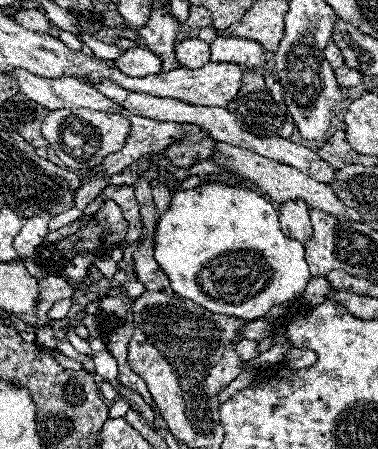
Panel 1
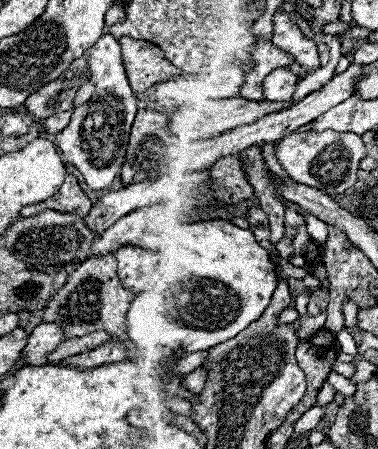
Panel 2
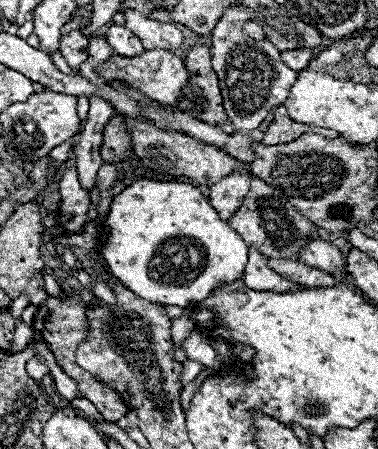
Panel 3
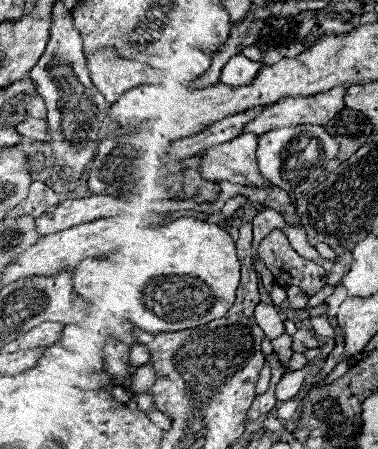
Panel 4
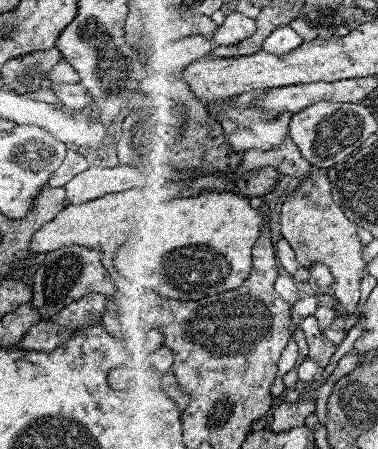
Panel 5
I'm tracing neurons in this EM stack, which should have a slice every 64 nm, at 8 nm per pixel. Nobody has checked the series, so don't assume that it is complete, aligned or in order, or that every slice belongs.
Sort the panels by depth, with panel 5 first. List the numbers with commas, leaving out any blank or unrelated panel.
5, 4, 1, 2, 3

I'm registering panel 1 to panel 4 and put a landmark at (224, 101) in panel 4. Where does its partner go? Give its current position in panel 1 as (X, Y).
(157, 86)

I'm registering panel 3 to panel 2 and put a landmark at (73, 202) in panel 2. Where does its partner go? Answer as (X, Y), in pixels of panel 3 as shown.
(280, 136)

